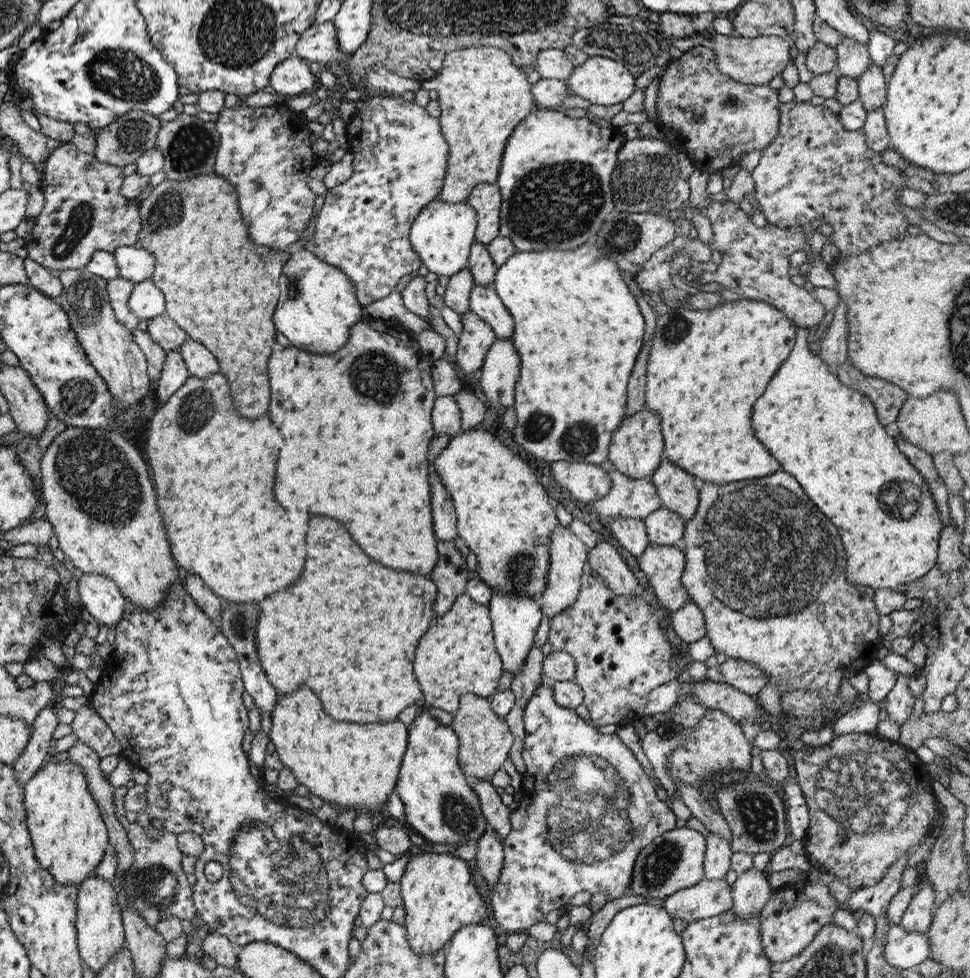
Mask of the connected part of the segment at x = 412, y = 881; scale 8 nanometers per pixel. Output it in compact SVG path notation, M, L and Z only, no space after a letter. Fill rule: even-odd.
M417 850L405 866L399 879L400 896L405 918L405 938L413 954L433 954L449 943L450 936L461 926L483 922L486 918L485 902L481 900L471 881L465 860L449 852L434 853Z

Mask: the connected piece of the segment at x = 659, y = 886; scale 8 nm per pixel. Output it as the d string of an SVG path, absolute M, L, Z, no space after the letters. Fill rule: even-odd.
M684 826L663 832L661 836L653 838L645 848L639 850L631 868L631 880L626 894L664 900L679 889L697 884L703 879L705 849L705 839L698 831Z

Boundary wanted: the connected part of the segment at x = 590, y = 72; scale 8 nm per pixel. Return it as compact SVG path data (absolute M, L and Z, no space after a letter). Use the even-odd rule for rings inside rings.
M604 56L587 57L569 74L565 85L573 94L599 106L619 104L635 89L633 76L622 64Z

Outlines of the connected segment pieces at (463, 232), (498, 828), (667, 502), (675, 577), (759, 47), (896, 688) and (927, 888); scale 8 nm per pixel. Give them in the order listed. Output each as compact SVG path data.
M437 196L423 206L414 218L413 224L409 227L409 242L415 254L419 256L420 264L427 268L427 272L433 272L437 277L450 277L466 266L474 242L476 224L475 210L466 200L455 203L441 202Z
M489 780L470 781L470 787L476 794L486 824L494 830L497 838L503 841L510 833L509 808L501 803L499 794Z
M662 455L659 466L653 470L649 481L655 487L661 507L677 514L683 522L687 522L695 515L698 505L699 490L695 480L691 474L671 464Z
M650 544L644 549L637 563L645 574L649 586L665 610L672 613L681 608L688 600L685 588L681 586L684 568L684 555L673 546Z
M714 34L708 39L713 43L715 52L715 69L736 82L750 83L751 85L768 84L771 78L783 71L789 61L790 41L787 37L738 37L736 35Z
M897 674L895 684L891 690L885 695L885 703L883 704L883 712L887 716L887 720L895 722L897 726L901 726L911 715L911 707L914 699L911 697L907 683L909 676Z
M924 879L920 884L920 890L913 895L909 901L907 908L903 911L898 925L905 930L905 932L927 932L930 928L931 919L934 912L933 902L935 897L935 890L931 886L931 882Z

